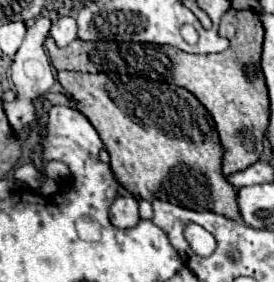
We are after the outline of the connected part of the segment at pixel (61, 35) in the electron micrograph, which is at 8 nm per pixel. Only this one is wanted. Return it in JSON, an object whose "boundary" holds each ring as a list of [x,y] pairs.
{"boundary":[[[62,17],[56,21],[56,25],[52,27],[50,35],[54,37],[58,47],[66,47],[70,41],[76,39],[78,35],[78,23],[74,17]]]}

